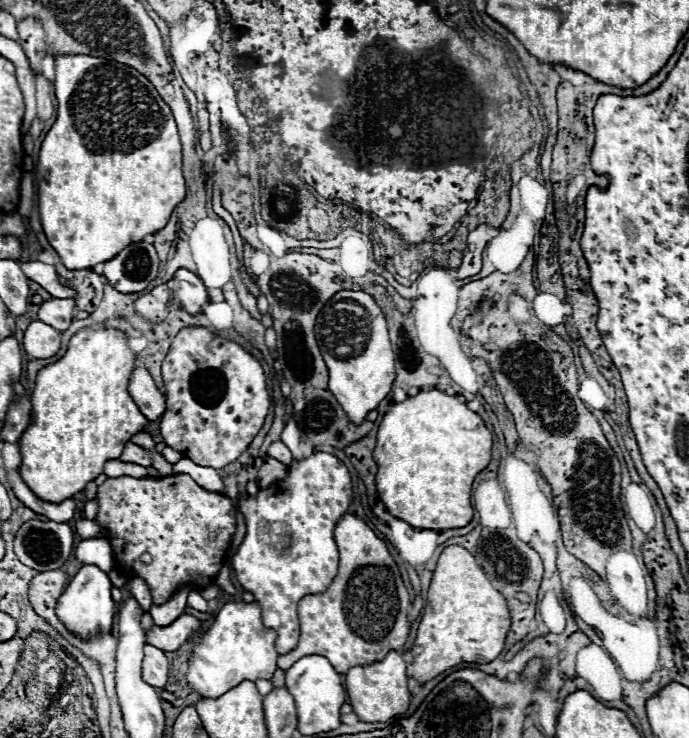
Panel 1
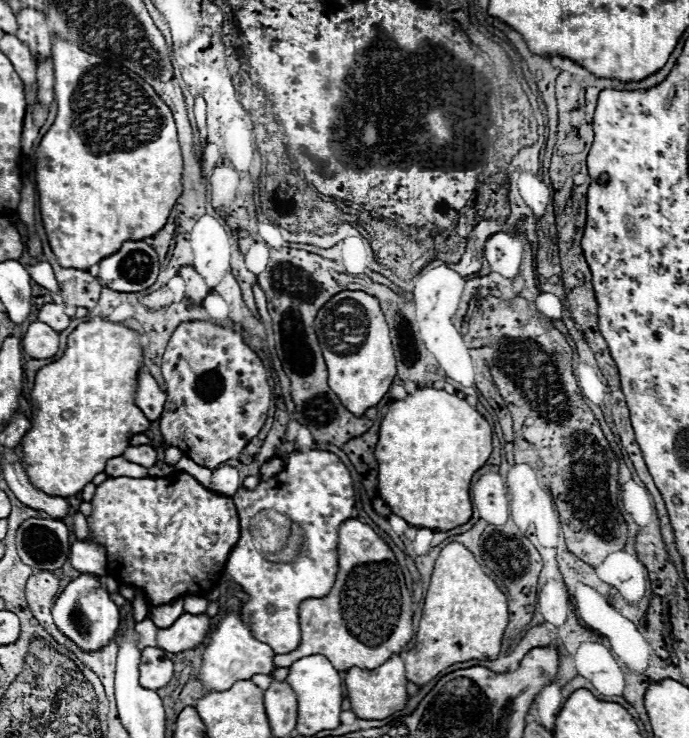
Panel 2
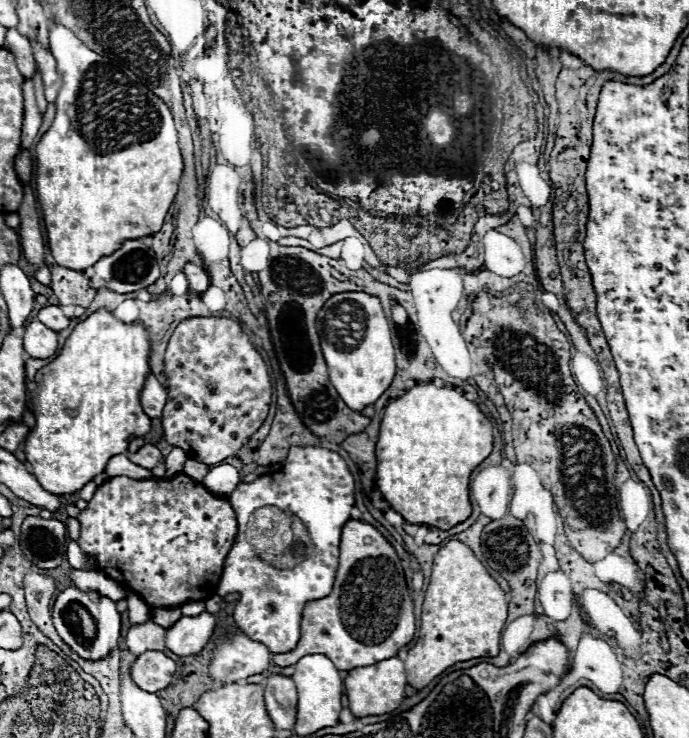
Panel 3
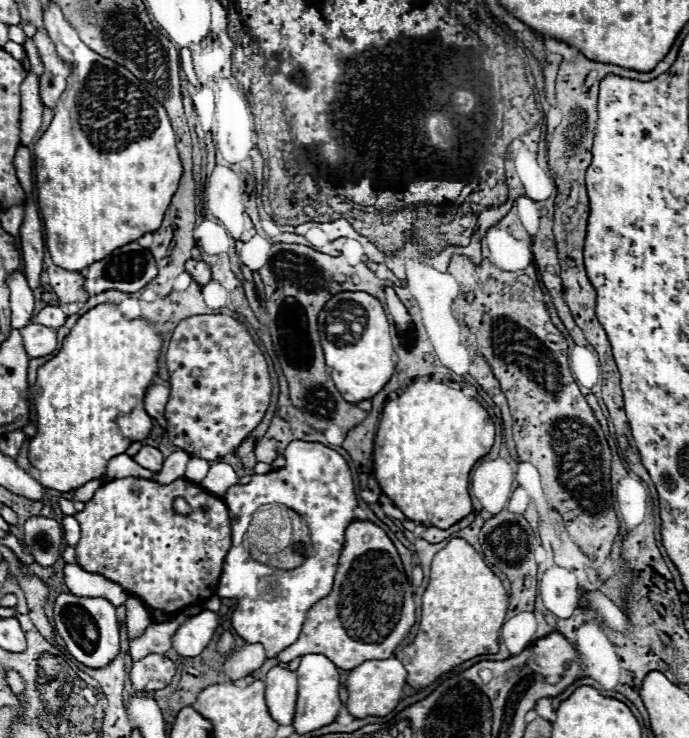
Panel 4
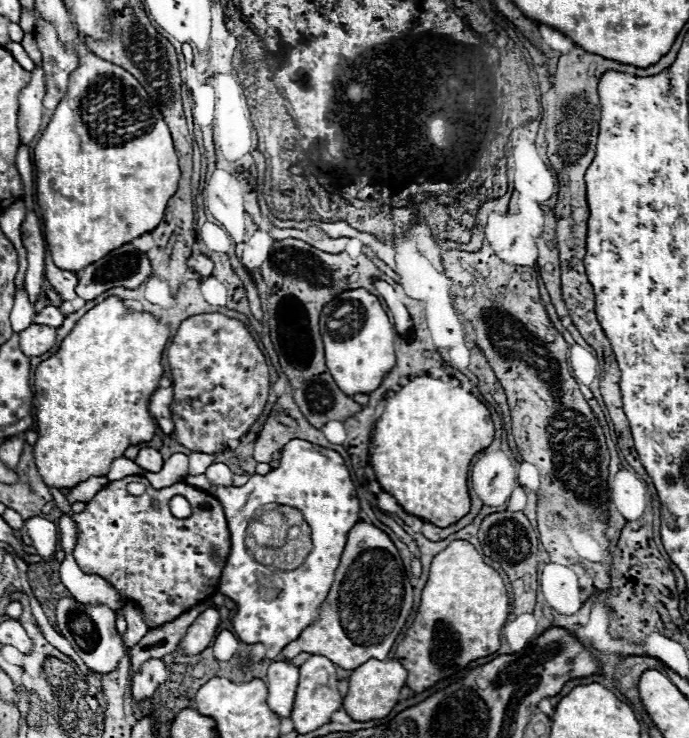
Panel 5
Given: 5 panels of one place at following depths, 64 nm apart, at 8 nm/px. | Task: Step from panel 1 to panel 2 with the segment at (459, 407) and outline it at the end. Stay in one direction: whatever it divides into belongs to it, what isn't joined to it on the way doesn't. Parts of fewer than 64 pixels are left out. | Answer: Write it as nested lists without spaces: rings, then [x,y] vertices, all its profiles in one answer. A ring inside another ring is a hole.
[[[418,388],[404,400],[394,400],[380,424],[380,440],[376,444],[378,460],[378,492],[394,514],[412,526],[426,526],[432,530],[452,530],[462,526],[472,516],[470,480],[472,474],[484,466],[492,452],[492,426],[472,408],[462,396],[448,394],[436,388]]]

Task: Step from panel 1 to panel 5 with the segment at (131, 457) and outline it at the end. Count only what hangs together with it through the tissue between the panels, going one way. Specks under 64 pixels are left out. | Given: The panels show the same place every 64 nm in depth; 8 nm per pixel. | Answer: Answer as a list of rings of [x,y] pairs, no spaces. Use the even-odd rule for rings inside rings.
[[[142,448],[138,458],[134,460],[140,468],[148,470],[148,472],[160,472],[162,470],[162,456],[158,450],[154,448]]]

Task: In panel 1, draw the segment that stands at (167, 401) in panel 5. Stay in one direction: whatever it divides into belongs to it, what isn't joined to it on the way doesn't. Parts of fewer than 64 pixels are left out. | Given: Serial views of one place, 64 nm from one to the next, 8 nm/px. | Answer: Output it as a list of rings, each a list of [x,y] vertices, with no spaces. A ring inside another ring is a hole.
[[[144,366],[134,368],[128,392],[130,392],[130,396],[134,398],[134,402],[138,404],[138,408],[142,410],[142,414],[148,420],[156,420],[164,412],[166,398],[158,390],[156,382],[152,380],[152,376],[148,374],[148,370]]]

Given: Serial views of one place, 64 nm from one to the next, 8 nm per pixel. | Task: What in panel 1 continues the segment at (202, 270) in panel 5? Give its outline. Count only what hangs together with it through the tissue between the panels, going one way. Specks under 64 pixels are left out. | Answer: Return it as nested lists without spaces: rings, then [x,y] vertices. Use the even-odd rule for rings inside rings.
[[[180,268],[174,278],[178,280],[178,290],[174,292],[170,308],[184,308],[190,314],[202,312],[202,306],[208,302],[208,292],[202,280],[186,268]]]

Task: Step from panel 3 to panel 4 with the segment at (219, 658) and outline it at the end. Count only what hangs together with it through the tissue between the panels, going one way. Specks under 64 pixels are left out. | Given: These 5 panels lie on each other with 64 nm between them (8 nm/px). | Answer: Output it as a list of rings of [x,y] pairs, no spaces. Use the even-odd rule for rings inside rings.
[[[244,644],[242,648],[234,650],[224,660],[224,672],[232,680],[246,678],[252,670],[258,670],[266,660],[262,644]]]

